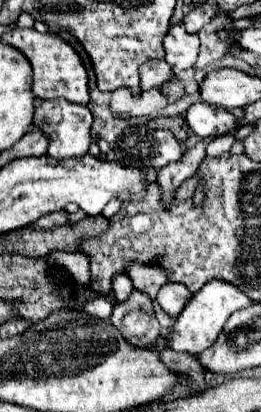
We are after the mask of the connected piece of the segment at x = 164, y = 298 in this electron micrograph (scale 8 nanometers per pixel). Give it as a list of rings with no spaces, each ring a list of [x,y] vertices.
[[[166,283],[156,299],[160,303],[160,307],[170,315],[170,317],[178,317],[180,311],[186,307],[186,303],[190,301],[192,297],[192,291],[188,291],[188,287],[180,285],[180,283]]]

